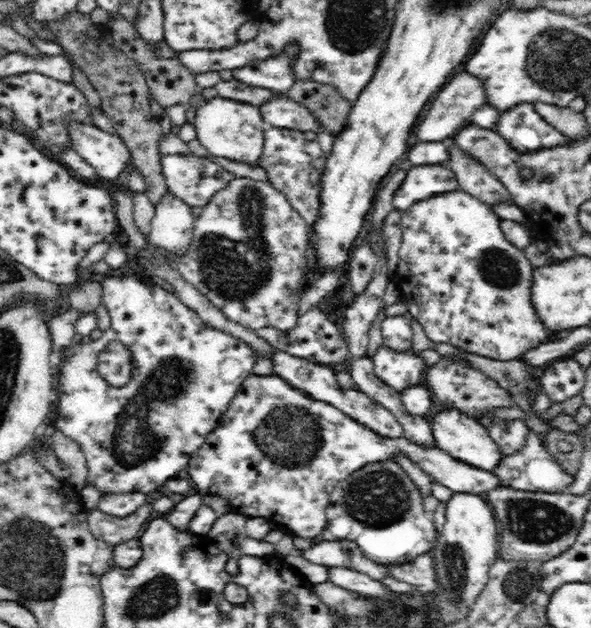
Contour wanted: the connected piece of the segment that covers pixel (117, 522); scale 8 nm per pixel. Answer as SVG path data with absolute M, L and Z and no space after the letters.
M146 503L126 517L116 517L98 509L88 511L88 523L91 532L112 547L119 543L138 538L143 525L154 513L152 503Z

